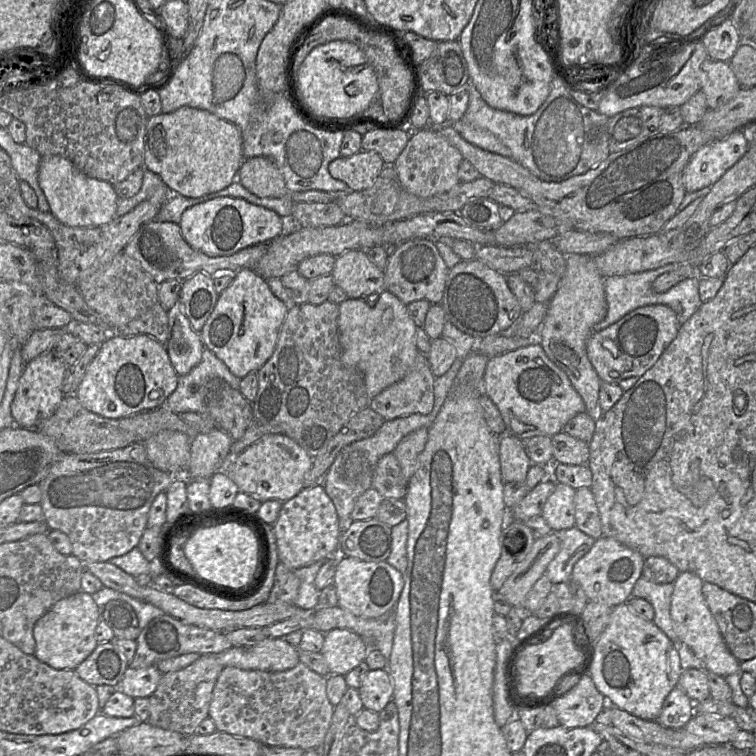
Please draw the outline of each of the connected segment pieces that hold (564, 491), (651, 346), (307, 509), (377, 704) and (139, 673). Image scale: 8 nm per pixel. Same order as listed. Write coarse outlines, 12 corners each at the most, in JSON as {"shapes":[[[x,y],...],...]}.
{"shapes":[[[557,483],[541,517],[552,531],[575,526],[575,494]],[[668,306],[633,310],[594,332],[601,382],[641,377],[675,339]],[[322,483],[282,503],[273,524],[290,570],[339,553]],[[369,670],[358,692],[365,709],[381,712],[393,696],[389,672]],[[156,665],[130,668],[117,687],[132,698],[149,697],[162,672]]]}

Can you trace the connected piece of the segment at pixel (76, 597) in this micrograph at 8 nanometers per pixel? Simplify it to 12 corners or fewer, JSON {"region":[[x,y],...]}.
{"region":[[81,590],[34,625],[34,656],[75,670],[98,645],[101,609]]}

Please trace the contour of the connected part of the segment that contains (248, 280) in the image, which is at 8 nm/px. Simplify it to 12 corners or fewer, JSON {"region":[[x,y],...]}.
{"region":[[242,269],[199,334],[242,379],[272,356],[289,308]]}

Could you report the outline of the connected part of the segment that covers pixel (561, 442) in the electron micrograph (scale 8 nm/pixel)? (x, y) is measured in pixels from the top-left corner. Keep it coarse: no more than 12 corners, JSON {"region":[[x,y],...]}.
{"region":[[564,432],[551,437],[555,464],[585,465],[589,444]]}

